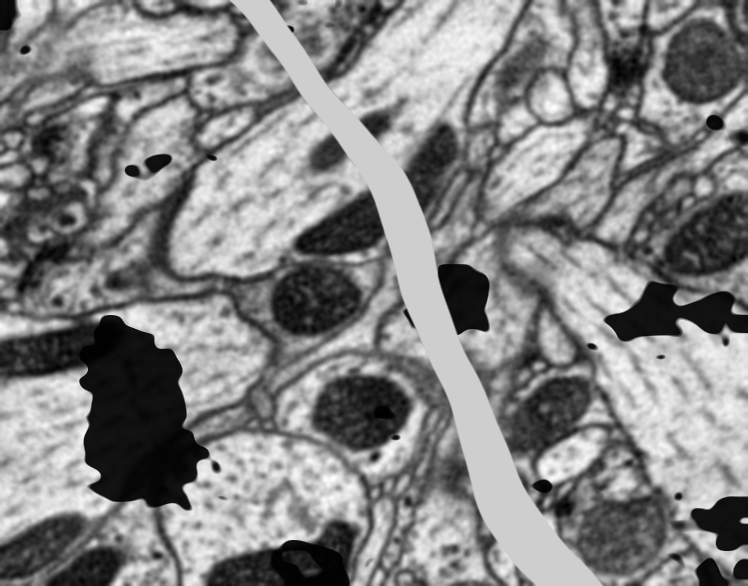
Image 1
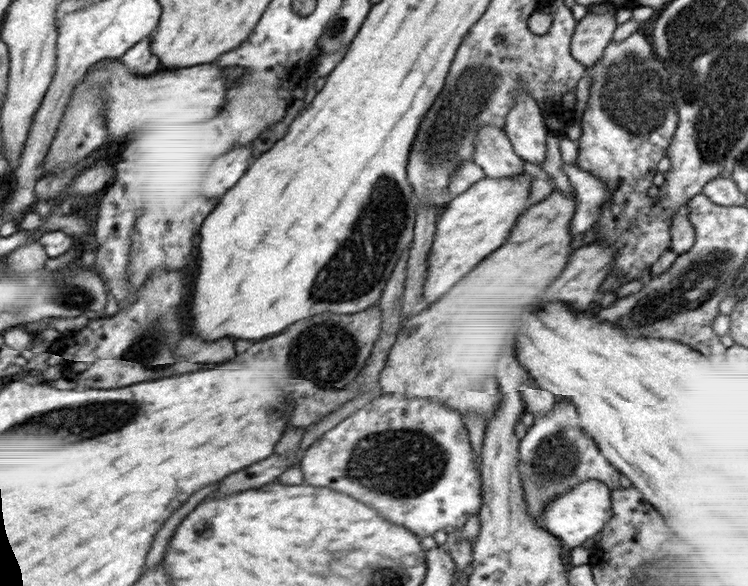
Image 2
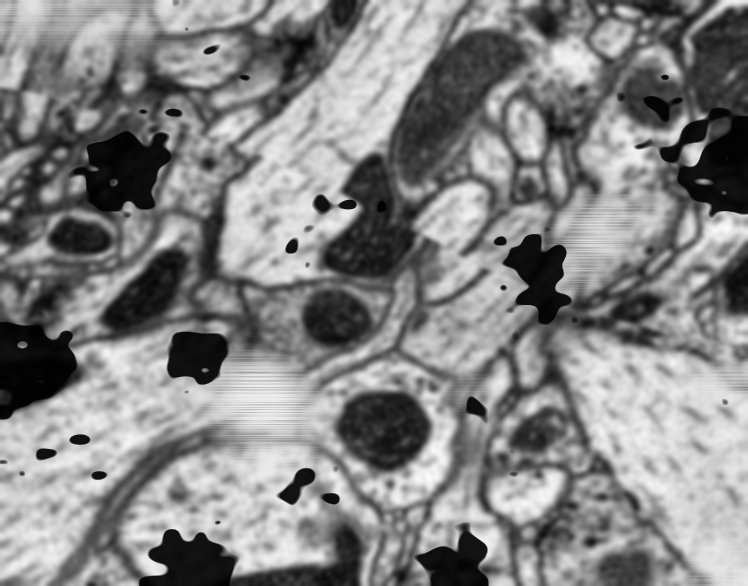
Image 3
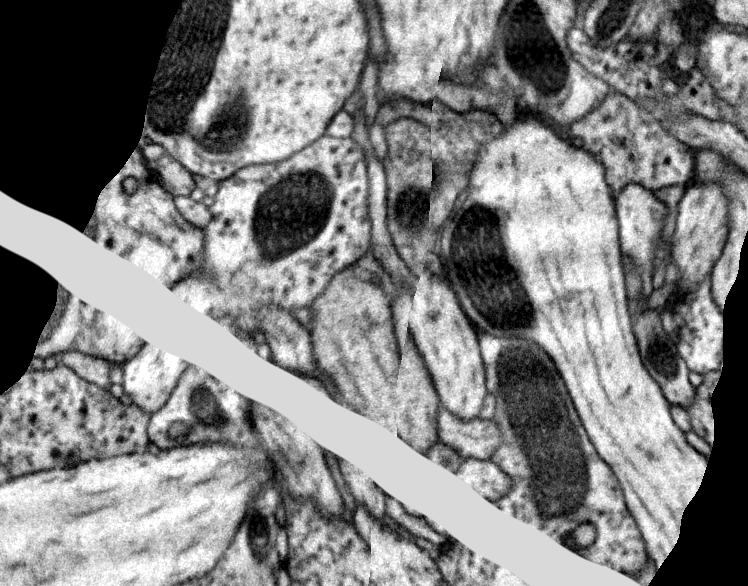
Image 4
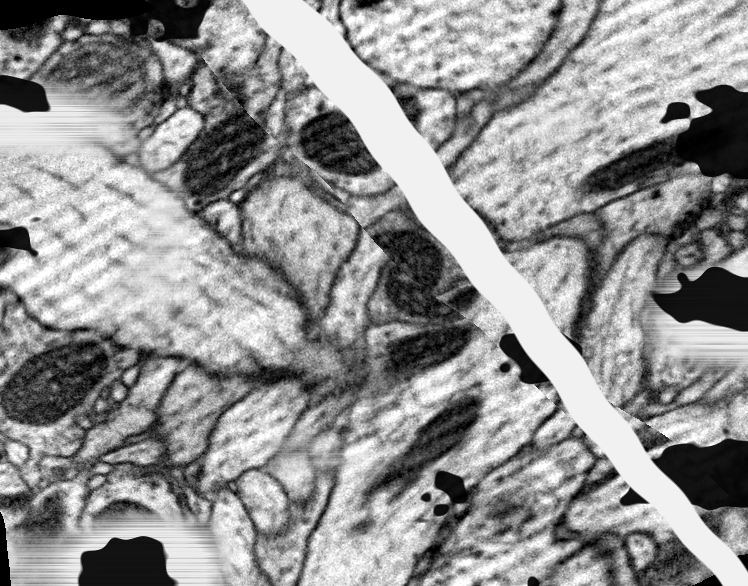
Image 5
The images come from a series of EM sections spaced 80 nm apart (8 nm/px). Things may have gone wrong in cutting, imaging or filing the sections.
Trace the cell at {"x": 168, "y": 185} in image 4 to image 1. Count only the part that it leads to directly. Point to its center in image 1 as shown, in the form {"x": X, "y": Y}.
{"x": 384, "y": 517}

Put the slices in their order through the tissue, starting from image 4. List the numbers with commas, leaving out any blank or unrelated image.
4, 3, 2, 1, 5

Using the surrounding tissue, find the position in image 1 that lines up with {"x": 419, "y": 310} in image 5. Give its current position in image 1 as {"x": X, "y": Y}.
{"x": 329, "y": 276}

